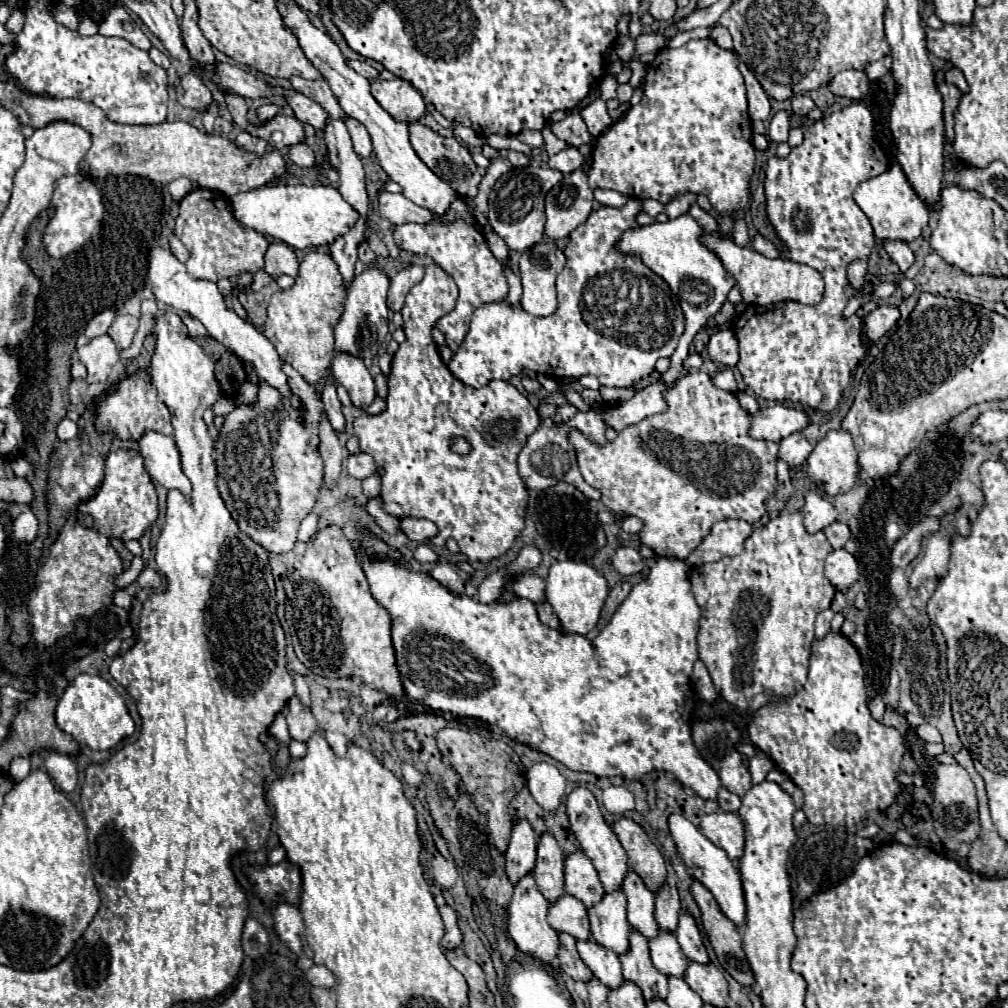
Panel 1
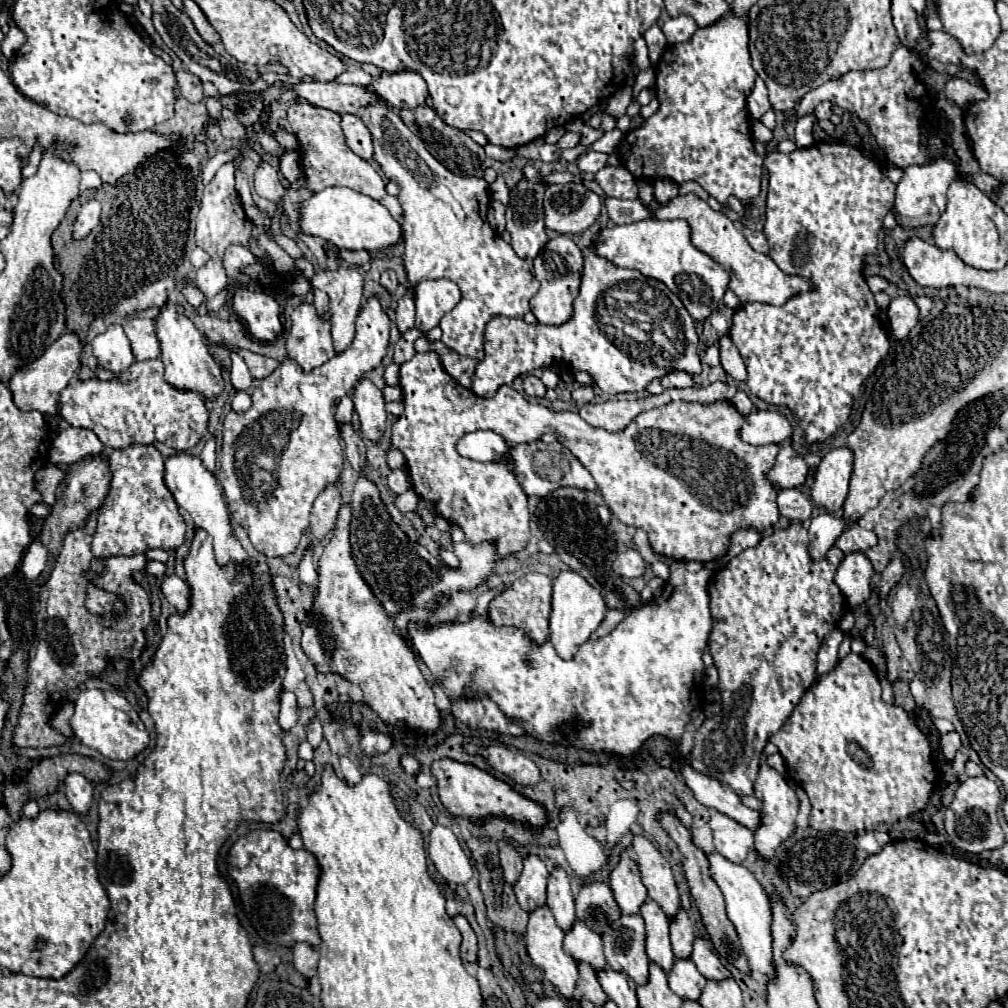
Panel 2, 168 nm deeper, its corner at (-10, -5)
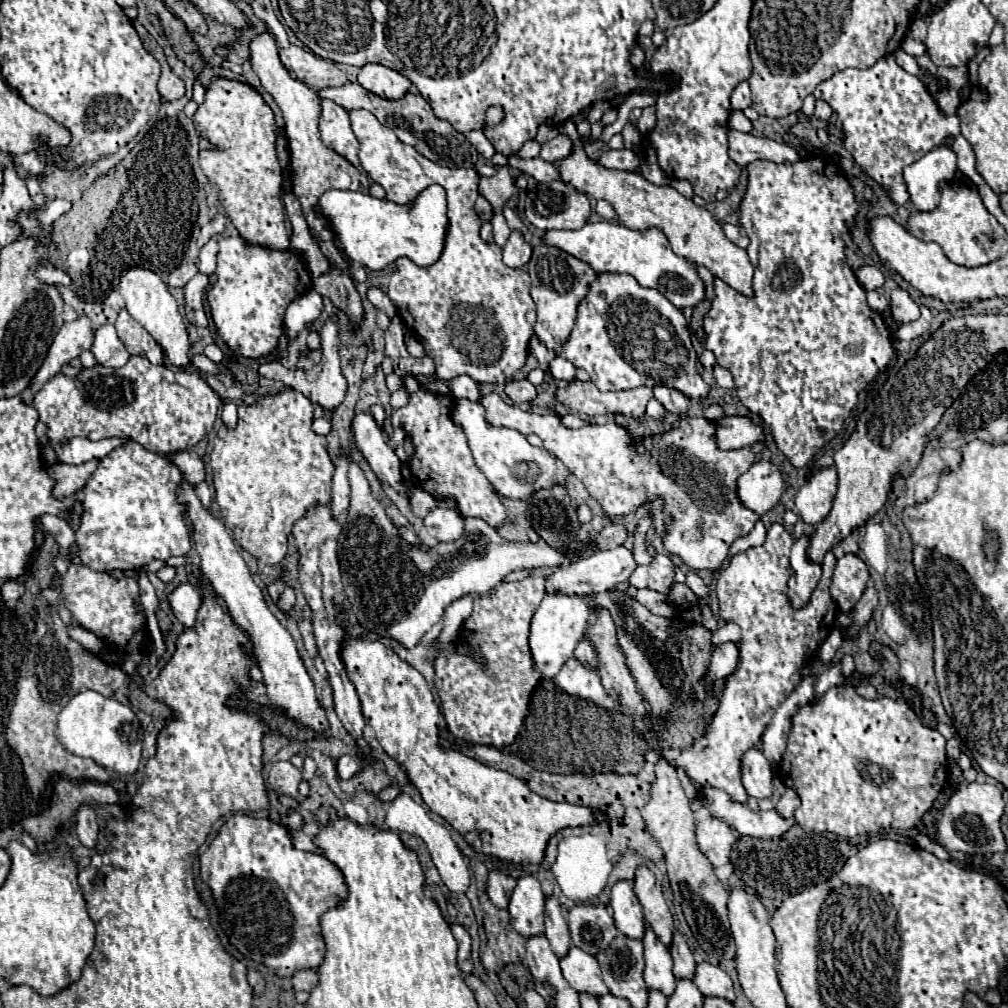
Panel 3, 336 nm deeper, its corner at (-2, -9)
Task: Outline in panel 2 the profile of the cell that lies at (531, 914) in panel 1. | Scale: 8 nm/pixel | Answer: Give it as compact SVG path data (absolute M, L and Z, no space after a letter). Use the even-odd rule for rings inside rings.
M544 905L544 907L536 909L534 913L530 913L528 931L526 931L526 949L528 949L528 955L530 955L532 963L544 971L544 977L554 987L558 987L560 995L564 999L574 1001L574 989L576 989L576 983L578 983L578 967L576 967L576 961L570 955L564 953L564 949L562 949L562 935L564 933L556 925L554 915L548 909L548 905Z

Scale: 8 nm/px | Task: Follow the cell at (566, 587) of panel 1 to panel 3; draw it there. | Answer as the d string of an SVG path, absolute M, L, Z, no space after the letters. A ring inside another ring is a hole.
M546 593L540 607L534 613L530 627L530 651L538 671L544 677L554 677L566 659L572 657L574 647L584 637L590 619L590 607L580 595L564 595L564 593Z

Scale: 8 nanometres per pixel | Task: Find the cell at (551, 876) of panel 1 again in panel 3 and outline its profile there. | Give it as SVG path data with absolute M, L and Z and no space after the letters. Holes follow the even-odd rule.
M548 895L546 897L546 937L550 939L550 945L554 947L554 953L558 957L566 955L566 947L570 947L570 931L568 931L568 923L564 917L564 911L558 903L556 897Z

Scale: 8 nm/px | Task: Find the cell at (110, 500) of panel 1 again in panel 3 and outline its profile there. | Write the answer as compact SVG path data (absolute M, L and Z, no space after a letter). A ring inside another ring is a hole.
M134 441L116 447L104 459L100 459L98 469L82 489L84 511L82 525L76 531L78 557L92 571L130 571L134 567L141 567L140 602L145 609L147 629L158 657L165 653L163 636L156 618L160 603L144 565L152 559L164 561L172 555L186 555L190 551L190 533L184 521L186 507L178 505L174 499L178 479L182 479L180 469L164 455L146 451Z

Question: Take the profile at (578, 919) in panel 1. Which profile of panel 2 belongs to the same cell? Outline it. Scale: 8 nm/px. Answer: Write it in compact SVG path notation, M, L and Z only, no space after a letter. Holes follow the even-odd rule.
M576 921L574 927L566 933L564 951L574 957L574 961L588 963L594 971L602 971L606 967L600 935L588 929L582 921Z

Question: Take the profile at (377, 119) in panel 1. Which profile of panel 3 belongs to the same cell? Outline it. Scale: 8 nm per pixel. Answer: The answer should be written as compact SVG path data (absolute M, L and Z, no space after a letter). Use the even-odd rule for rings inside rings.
M350 113L352 131L360 141L360 163L374 183L380 183L386 191L388 201L398 205L412 205L414 199L430 185L440 185L448 199L448 231L444 241L444 251L434 265L418 267L412 259L400 257L396 261L396 271L390 277L388 297L398 309L398 315L408 329L414 331L416 339L426 349L426 355L434 359L438 379L450 381L456 375L470 375L478 383L502 383L522 369L528 357L528 339L534 333L536 305L530 297L530 275L522 269L512 269L502 263L502 249L496 243L486 243L480 237L480 217L474 209L478 199L480 177L474 169L448 169L436 165L422 157L414 147L404 145L396 133L382 125L372 113Z

